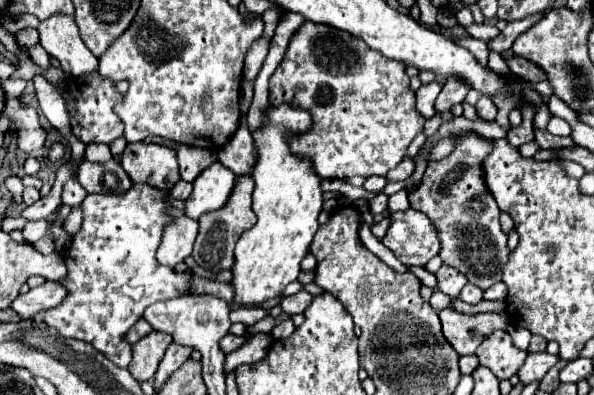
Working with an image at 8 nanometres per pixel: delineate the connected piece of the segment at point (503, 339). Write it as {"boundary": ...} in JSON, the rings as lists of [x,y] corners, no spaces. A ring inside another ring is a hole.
{"boundary":[[[494,331],[478,347],[476,355],[498,379],[510,379],[526,359],[526,351],[514,347],[506,331]]]}

